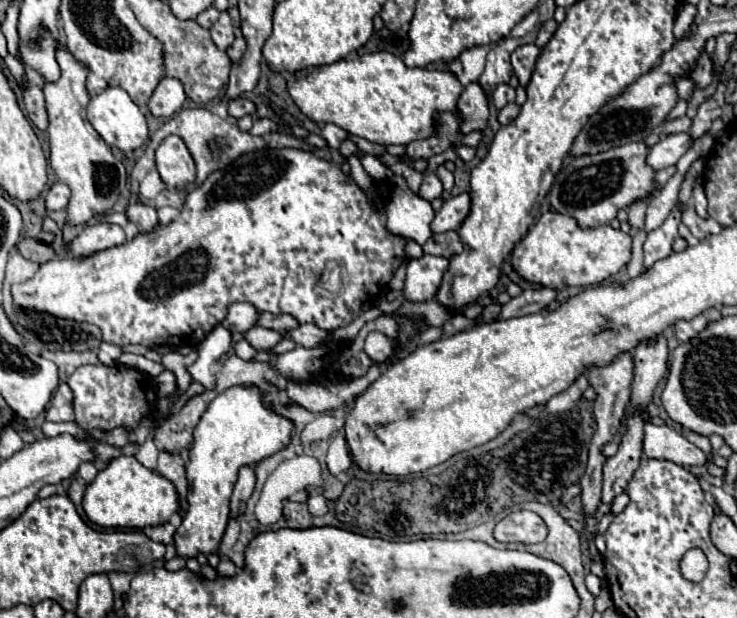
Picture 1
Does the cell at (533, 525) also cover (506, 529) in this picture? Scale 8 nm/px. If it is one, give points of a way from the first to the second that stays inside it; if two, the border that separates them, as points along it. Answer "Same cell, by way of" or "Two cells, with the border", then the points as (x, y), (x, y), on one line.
Same cell, by way of (519, 530)

